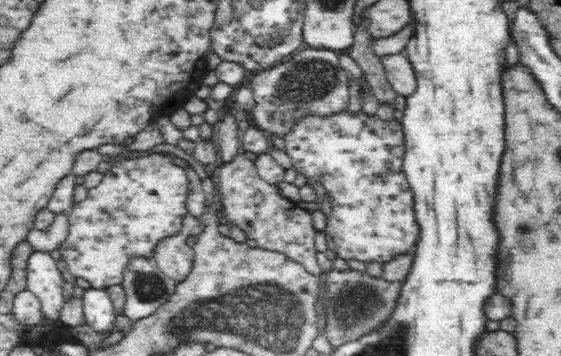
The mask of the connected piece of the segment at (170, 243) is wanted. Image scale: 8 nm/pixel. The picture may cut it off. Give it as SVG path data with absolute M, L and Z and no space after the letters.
M189 215L184 216L182 231L177 236L166 237L156 246L154 259L159 270L170 279L181 282L191 272L194 261L194 247L186 244L190 230L197 226L198 219Z

